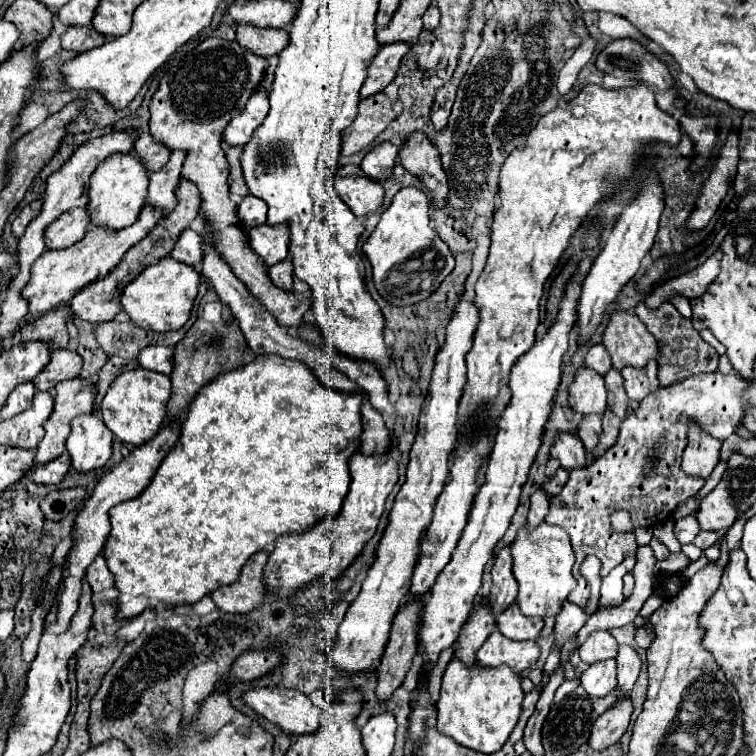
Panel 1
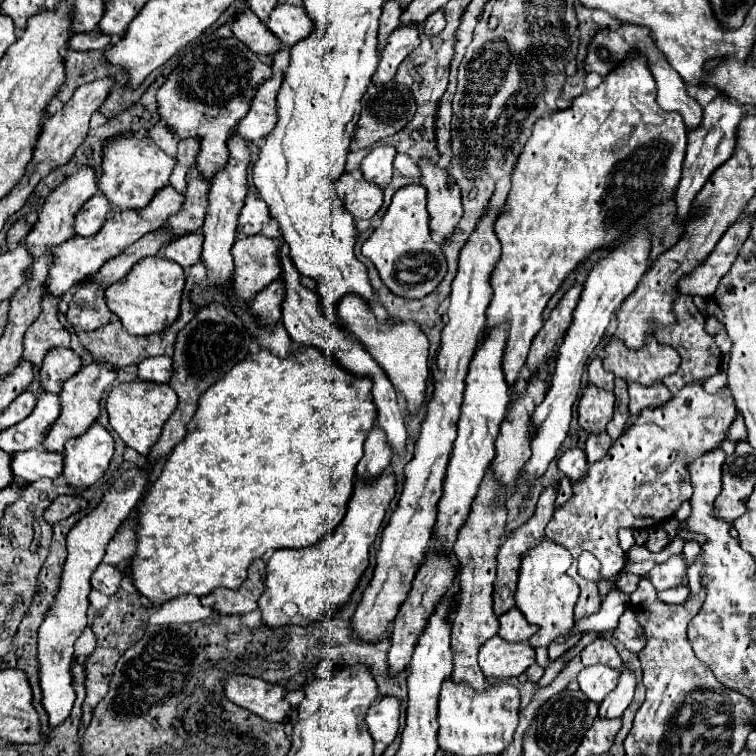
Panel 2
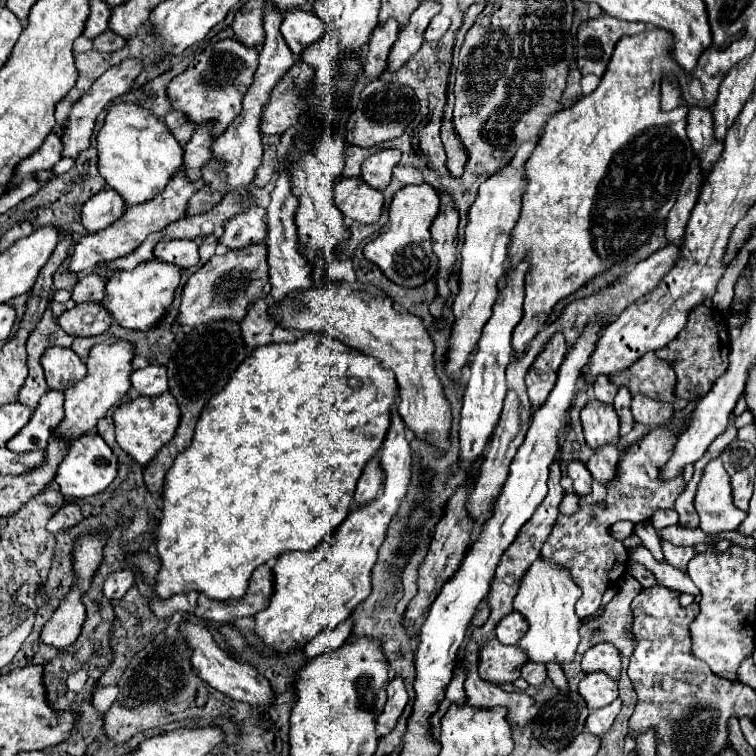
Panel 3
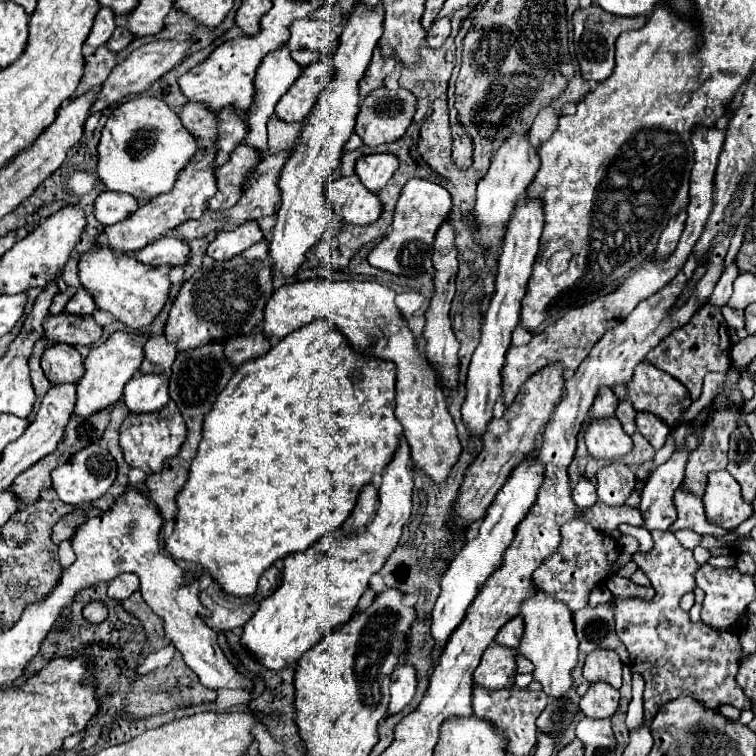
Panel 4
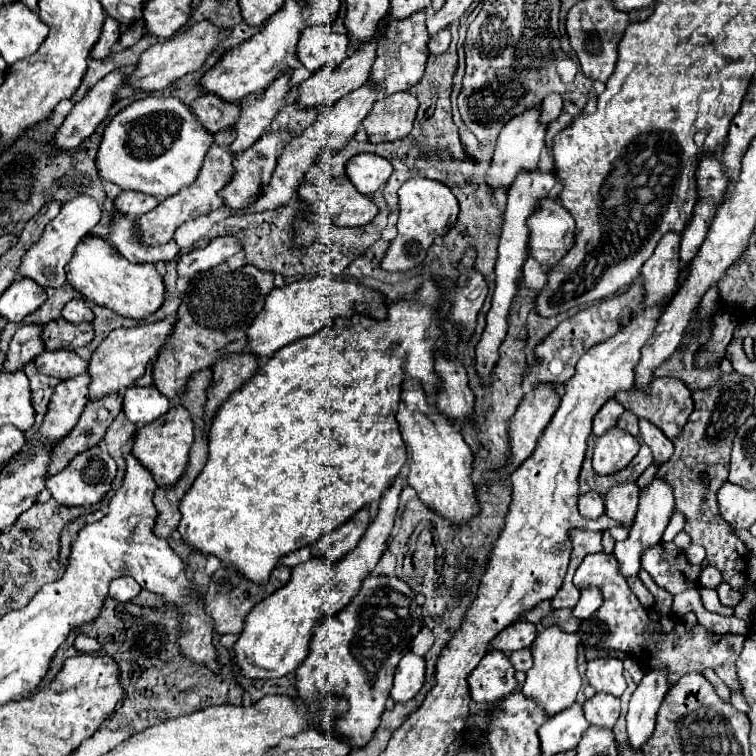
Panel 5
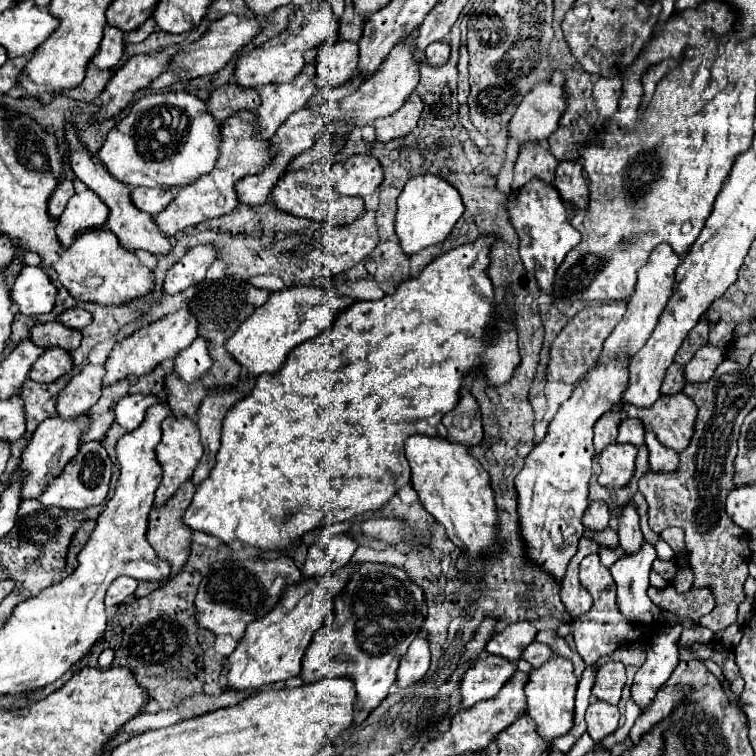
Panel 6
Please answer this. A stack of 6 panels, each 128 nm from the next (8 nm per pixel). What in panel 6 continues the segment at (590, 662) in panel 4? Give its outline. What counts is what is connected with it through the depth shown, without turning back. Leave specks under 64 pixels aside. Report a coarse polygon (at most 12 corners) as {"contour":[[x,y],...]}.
{"contour":[[624,664],[596,670],[592,694],[618,704],[626,684]]}

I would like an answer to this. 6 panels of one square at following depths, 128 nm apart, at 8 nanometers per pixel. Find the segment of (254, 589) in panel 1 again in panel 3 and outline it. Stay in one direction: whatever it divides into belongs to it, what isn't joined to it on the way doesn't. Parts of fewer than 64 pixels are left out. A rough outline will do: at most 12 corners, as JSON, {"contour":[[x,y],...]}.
{"contour":[[256,594],[238,600],[198,596],[194,616],[218,624],[254,616],[268,606]]}

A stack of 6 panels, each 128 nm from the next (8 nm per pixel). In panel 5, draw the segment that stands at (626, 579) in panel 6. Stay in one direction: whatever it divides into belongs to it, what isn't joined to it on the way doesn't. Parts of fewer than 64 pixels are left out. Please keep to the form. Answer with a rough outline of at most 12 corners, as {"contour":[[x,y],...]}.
{"contour":[[672,486],[640,490],[630,536],[616,542],[622,576],[638,576],[642,550],[658,544],[674,514]]}

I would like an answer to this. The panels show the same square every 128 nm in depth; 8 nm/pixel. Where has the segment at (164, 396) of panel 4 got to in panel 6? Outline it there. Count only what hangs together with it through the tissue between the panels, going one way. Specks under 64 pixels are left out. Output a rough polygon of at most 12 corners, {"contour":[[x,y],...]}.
{"contour":[[126,394],[116,404],[116,422],[134,430],[146,410],[164,396]]}

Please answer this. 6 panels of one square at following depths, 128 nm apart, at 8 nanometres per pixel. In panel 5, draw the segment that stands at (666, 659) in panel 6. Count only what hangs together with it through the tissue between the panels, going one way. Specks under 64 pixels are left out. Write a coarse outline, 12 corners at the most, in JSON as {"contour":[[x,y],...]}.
{"contour":[[648,670],[630,698],[628,742],[642,750],[668,692],[664,672]]}

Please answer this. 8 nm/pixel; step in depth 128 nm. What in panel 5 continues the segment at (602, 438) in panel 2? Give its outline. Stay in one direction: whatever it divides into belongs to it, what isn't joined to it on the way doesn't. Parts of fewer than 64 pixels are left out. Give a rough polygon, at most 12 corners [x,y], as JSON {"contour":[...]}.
{"contour":[[624,482],[604,494],[606,516],[632,526],[638,484]]}

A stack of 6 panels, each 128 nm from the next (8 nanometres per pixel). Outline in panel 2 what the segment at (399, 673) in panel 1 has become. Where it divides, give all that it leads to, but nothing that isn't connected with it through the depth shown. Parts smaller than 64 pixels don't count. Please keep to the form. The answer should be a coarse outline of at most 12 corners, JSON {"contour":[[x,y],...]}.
{"contour":[[426,556],[394,620],[388,674],[408,668],[414,646],[456,582],[450,560]]}

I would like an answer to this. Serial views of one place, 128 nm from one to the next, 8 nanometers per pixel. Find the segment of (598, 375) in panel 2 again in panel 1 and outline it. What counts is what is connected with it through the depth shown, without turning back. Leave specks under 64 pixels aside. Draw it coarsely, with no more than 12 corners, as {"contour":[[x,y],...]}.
{"contour":[[602,344],[586,352],[586,366],[600,376],[612,368],[610,356]]}

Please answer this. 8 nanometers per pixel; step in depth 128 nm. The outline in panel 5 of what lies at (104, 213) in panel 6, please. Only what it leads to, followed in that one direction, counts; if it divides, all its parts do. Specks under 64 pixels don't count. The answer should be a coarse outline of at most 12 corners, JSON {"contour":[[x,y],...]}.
{"contour":[[78,194],[24,252],[18,278],[64,286],[74,248],[98,224],[98,202]]}

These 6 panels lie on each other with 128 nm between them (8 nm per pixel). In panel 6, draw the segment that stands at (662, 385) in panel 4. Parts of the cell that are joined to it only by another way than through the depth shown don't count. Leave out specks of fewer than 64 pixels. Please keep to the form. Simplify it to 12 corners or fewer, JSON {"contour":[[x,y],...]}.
{"contour":[[684,392],[660,396],[650,408],[626,404],[664,446],[682,452],[698,410]]}

